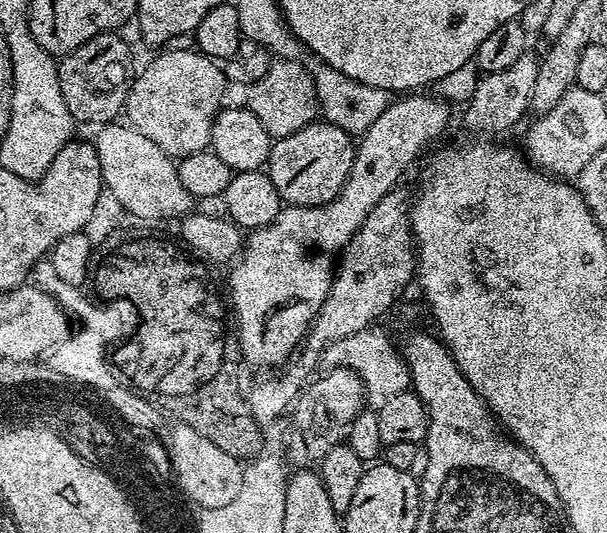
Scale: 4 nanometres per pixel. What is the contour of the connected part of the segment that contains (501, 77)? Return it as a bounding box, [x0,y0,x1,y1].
[464,53,540,137]

